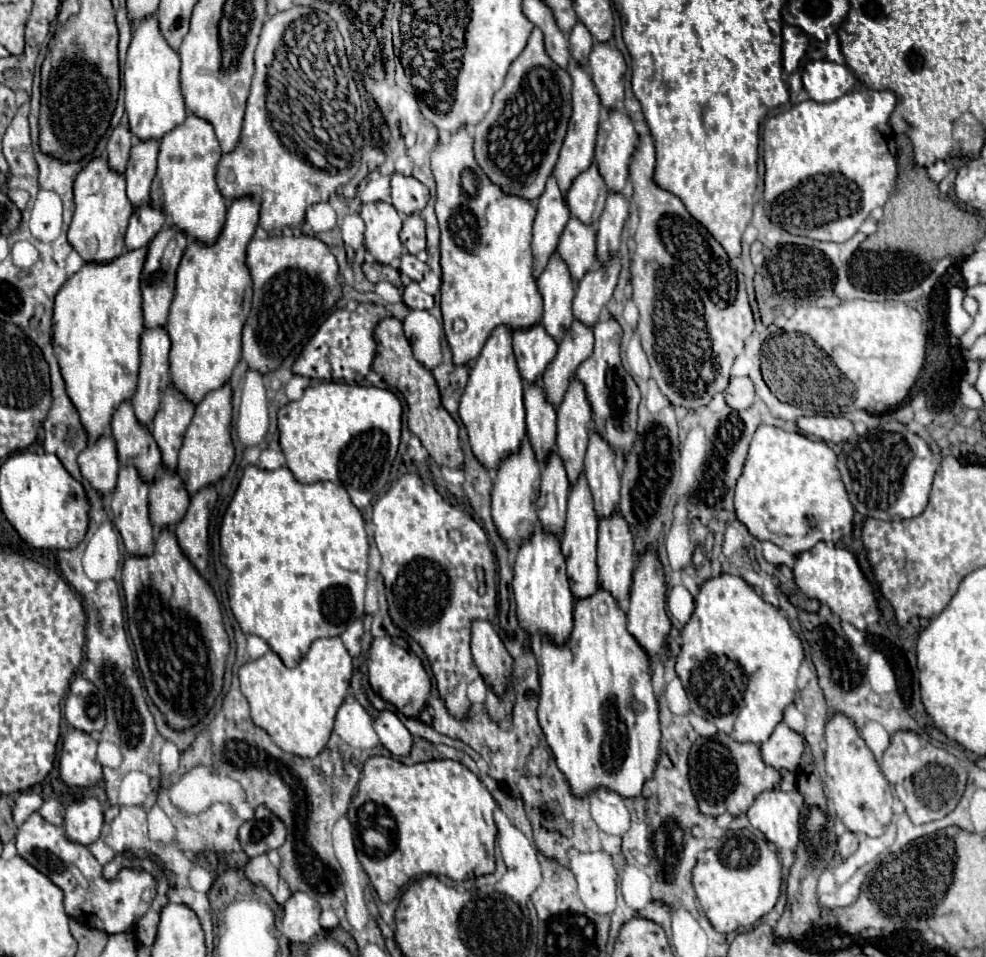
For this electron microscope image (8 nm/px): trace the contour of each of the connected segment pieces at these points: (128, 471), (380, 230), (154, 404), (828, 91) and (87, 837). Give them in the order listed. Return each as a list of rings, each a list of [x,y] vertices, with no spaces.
[[[121,464],[119,476],[117,476],[117,486],[113,492],[111,510],[115,514],[113,522],[121,532],[127,552],[133,556],[151,554],[153,552],[153,524],[149,518],[149,486],[147,486],[147,482],[143,482],[143,478],[139,478],[139,470],[135,470],[135,466]]]
[[[373,202],[363,204],[361,218],[365,222],[365,246],[371,256],[381,262],[389,264],[393,258],[403,254],[403,244],[399,240],[401,230],[401,216],[399,212],[387,202]]]
[[[163,326],[145,328],[141,336],[139,382],[133,396],[135,414],[143,424],[151,424],[151,418],[159,410],[163,390],[171,382],[169,348],[171,340]]]
[[[829,60],[809,62],[803,72],[803,86],[815,102],[833,102],[851,92],[855,82],[857,78],[847,66]]]
[[[83,798],[81,802],[73,802],[67,808],[65,832],[67,832],[67,838],[71,842],[79,842],[83,846],[89,846],[89,844],[93,844],[95,840],[101,838],[101,830],[103,830],[103,808],[101,808],[97,798]]]

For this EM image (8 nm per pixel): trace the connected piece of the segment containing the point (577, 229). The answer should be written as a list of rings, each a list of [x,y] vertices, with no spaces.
[[[571,216],[559,238],[557,252],[567,262],[569,272],[575,282],[579,278],[583,278],[583,274],[587,270],[595,268],[595,258],[597,258],[595,250],[597,250],[595,228],[591,224],[581,222],[579,218]]]

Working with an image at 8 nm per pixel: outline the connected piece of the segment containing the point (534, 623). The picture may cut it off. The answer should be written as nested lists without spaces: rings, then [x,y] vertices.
[[[537,528],[527,542],[517,550],[513,594],[517,600],[517,618],[523,630],[533,636],[535,632],[551,636],[555,644],[563,644],[573,628],[573,594],[565,572],[565,558],[561,552],[561,540],[557,534]]]

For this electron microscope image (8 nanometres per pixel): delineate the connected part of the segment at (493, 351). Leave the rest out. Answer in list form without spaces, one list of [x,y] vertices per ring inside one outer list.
[[[497,326],[493,330],[475,366],[471,366],[469,382],[459,402],[459,416],[469,432],[471,448],[485,468],[497,468],[505,456],[519,450],[525,436],[523,378],[515,362],[509,326]]]

